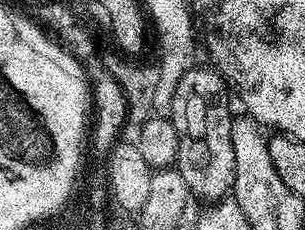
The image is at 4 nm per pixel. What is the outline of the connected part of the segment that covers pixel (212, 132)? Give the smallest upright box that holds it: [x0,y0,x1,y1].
[168,65,234,204]

